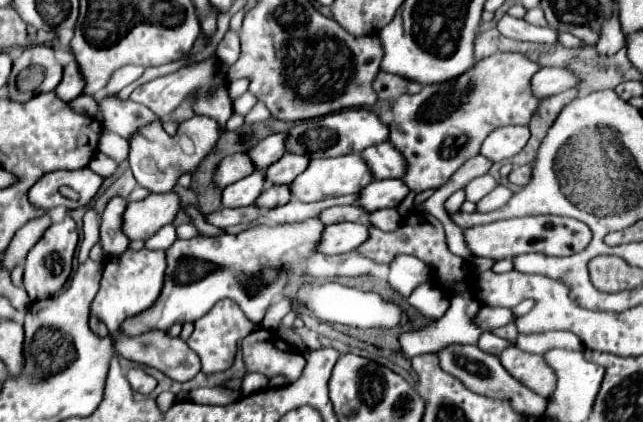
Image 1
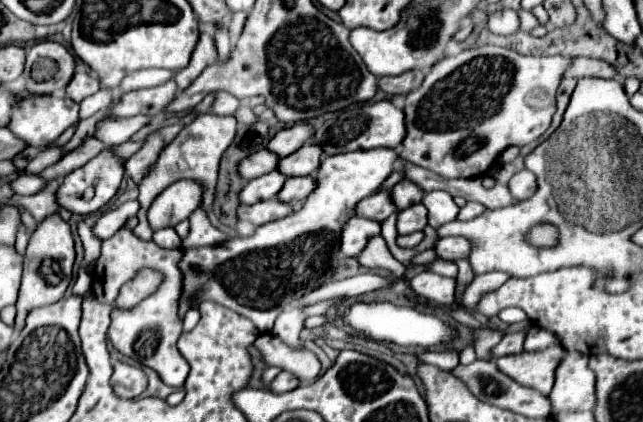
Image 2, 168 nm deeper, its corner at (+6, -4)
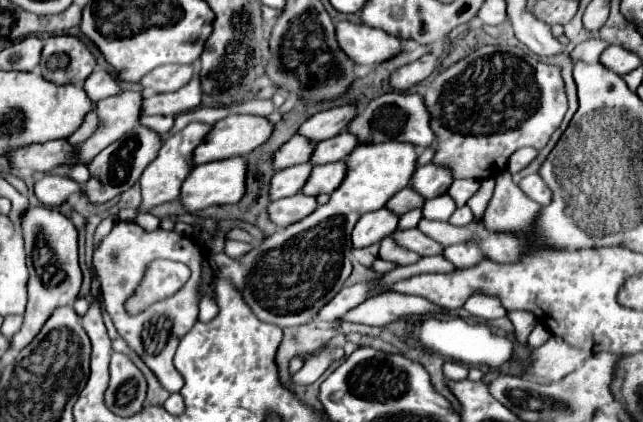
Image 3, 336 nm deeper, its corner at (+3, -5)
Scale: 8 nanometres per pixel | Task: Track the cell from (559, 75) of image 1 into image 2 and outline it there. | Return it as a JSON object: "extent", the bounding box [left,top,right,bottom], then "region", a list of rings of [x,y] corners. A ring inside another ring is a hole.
{"extent":[566,57,618,79],"region":[[[576,57],[574,65],[570,67],[570,73],[566,73],[566,77],[602,77],[602,79],[614,79],[618,77],[618,71],[602,59],[594,59],[594,57]]]}

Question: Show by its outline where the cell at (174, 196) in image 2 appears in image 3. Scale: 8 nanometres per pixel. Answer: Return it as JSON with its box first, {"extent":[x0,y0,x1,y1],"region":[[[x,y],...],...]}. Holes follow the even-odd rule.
{"extent":[179,158,247,214],"region":[[[229,158],[229,160],[219,160],[219,162],[195,166],[189,172],[189,178],[185,178],[185,182],[181,186],[179,200],[183,204],[183,210],[193,214],[193,212],[209,208],[209,206],[239,202],[245,192],[245,172],[247,172],[245,158]]]}

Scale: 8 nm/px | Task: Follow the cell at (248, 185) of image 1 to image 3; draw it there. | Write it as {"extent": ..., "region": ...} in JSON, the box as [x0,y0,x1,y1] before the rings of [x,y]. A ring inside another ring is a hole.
{"extent":[269,164,313,200],"region":[[[297,164],[293,168],[285,168],[273,174],[269,184],[269,200],[279,200],[297,194],[301,186],[307,182],[311,168],[313,168],[311,164]]]}

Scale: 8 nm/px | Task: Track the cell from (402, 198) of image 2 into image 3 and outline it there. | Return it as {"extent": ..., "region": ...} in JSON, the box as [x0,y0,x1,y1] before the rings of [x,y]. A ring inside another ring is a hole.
{"extent":[411,164,453,200],"region":[[[425,164],[419,166],[411,178],[411,186],[413,190],[417,190],[419,194],[423,194],[425,200],[441,196],[449,190],[453,178],[449,174],[447,168],[441,166],[433,166],[433,164]]]}

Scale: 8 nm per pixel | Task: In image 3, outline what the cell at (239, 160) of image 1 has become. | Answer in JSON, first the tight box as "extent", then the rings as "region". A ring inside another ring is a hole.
{"extent":[273,136,313,170],"region":[[[293,136],[289,142],[285,142],[285,146],[281,146],[281,150],[277,150],[277,154],[273,154],[273,166],[277,166],[277,170],[295,166],[295,164],[303,164],[309,160],[313,152],[313,144],[303,138],[303,136]]]}

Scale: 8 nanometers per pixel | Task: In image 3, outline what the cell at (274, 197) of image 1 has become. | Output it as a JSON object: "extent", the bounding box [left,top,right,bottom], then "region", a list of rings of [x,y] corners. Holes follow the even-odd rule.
{"extent":[301,162,345,196],"region":[[[333,162],[325,166],[313,166],[313,174],[301,188],[303,194],[319,196],[319,194],[331,194],[345,176],[345,162]]]}

